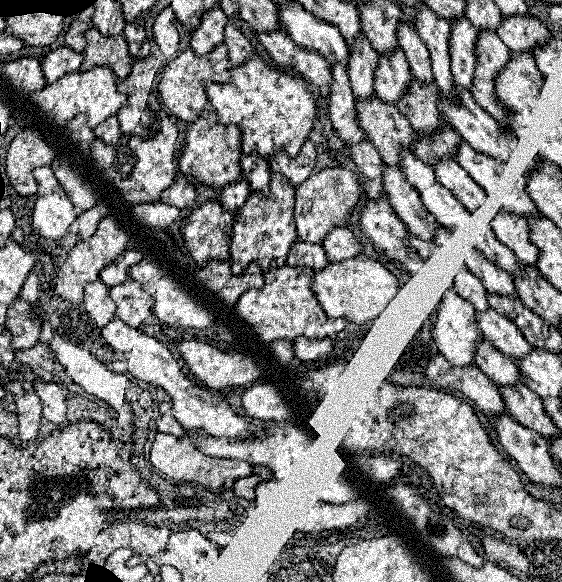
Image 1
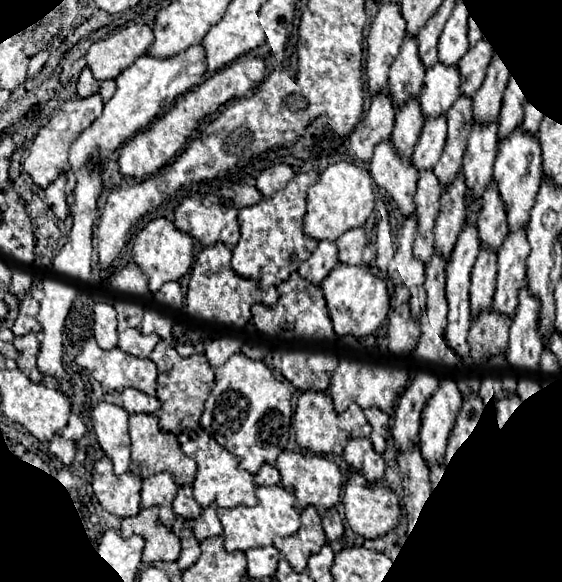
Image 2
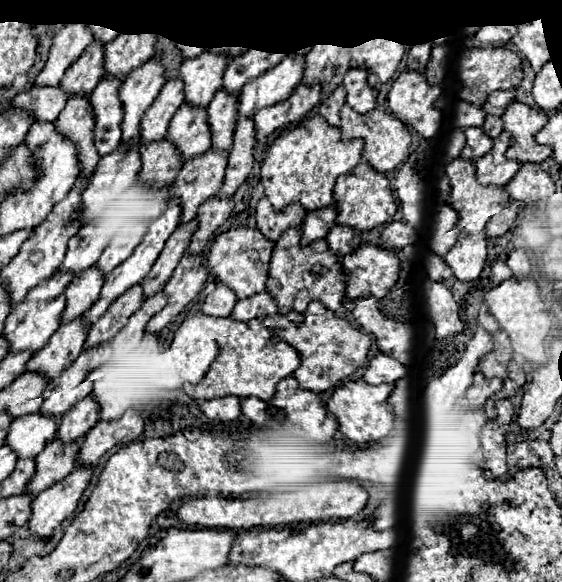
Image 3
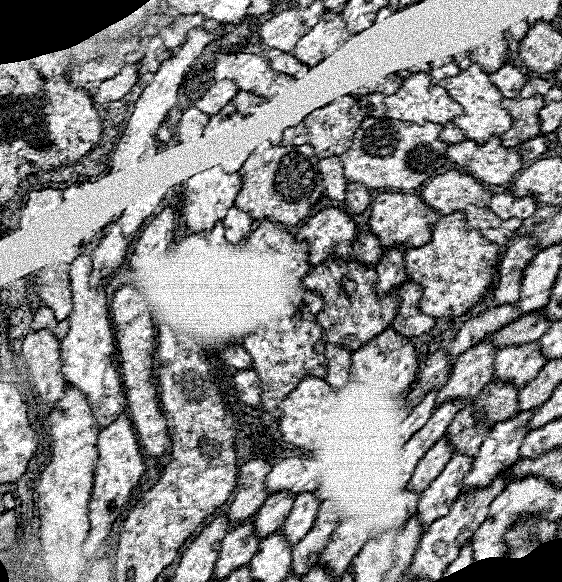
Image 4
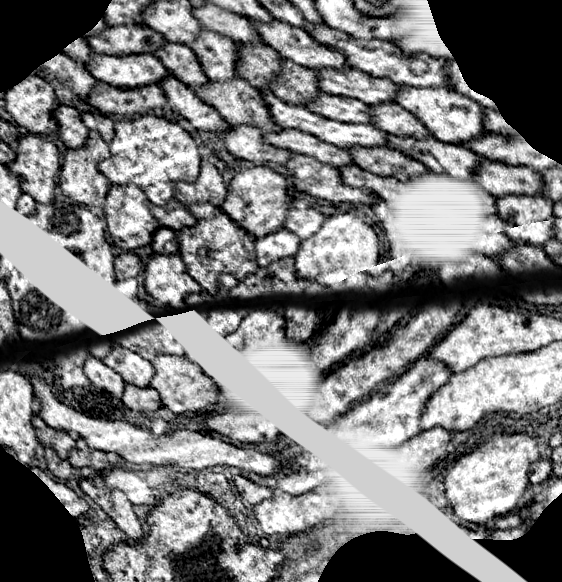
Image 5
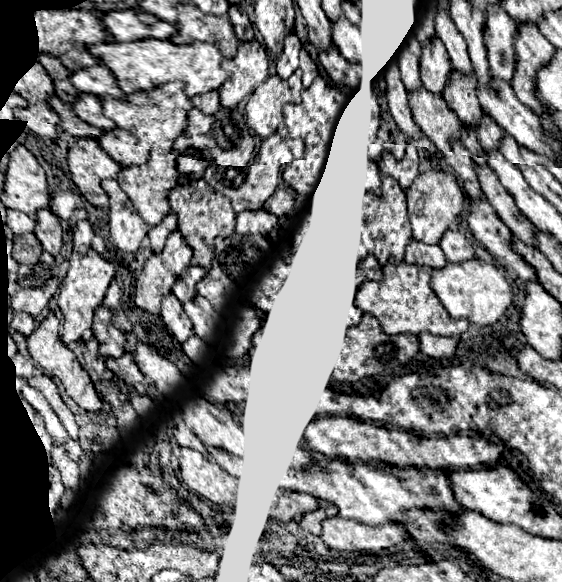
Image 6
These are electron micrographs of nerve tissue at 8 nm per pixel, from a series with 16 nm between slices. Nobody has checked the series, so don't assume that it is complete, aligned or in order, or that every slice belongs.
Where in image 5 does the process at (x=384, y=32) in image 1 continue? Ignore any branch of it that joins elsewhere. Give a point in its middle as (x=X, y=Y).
(x=176, y=18)

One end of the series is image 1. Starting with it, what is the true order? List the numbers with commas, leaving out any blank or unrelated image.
1, 6, 3, 4, 2, 5

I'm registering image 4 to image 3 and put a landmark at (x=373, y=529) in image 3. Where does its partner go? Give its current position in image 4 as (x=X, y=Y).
(x=92, y=290)

